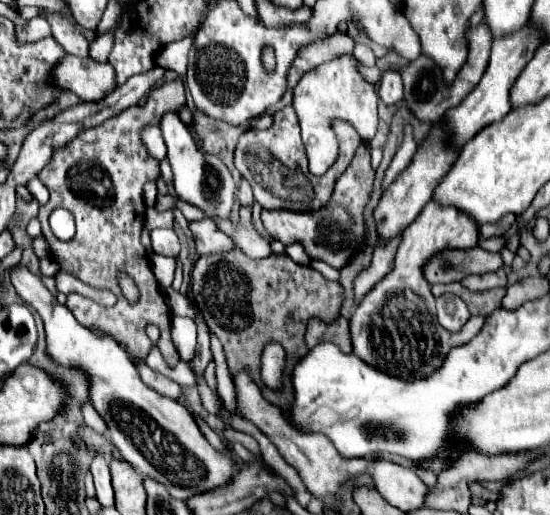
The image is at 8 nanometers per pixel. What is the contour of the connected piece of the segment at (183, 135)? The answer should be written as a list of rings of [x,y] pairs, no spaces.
[[[167,113],[161,121],[161,131],[163,131],[165,143],[167,143],[167,159],[173,169],[173,187],[175,187],[177,197],[181,201],[201,209],[207,219],[213,219],[213,217],[231,219],[237,185],[231,177],[231,171],[225,167],[225,163],[219,157],[207,159],[207,155],[201,149],[197,149],[191,129],[179,119],[179,115]]]

